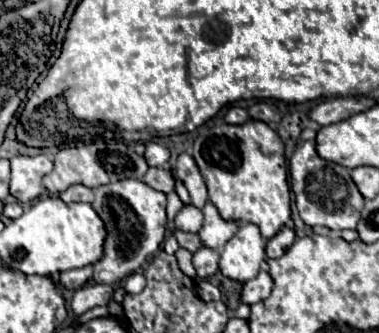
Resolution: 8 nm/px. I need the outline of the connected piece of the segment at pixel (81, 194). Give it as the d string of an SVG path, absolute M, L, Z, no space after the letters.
M71 185L71 187L65 189L59 197L61 197L65 203L73 203L73 201L91 203L91 201L93 201L93 191L91 191L89 187L83 187L83 185Z

